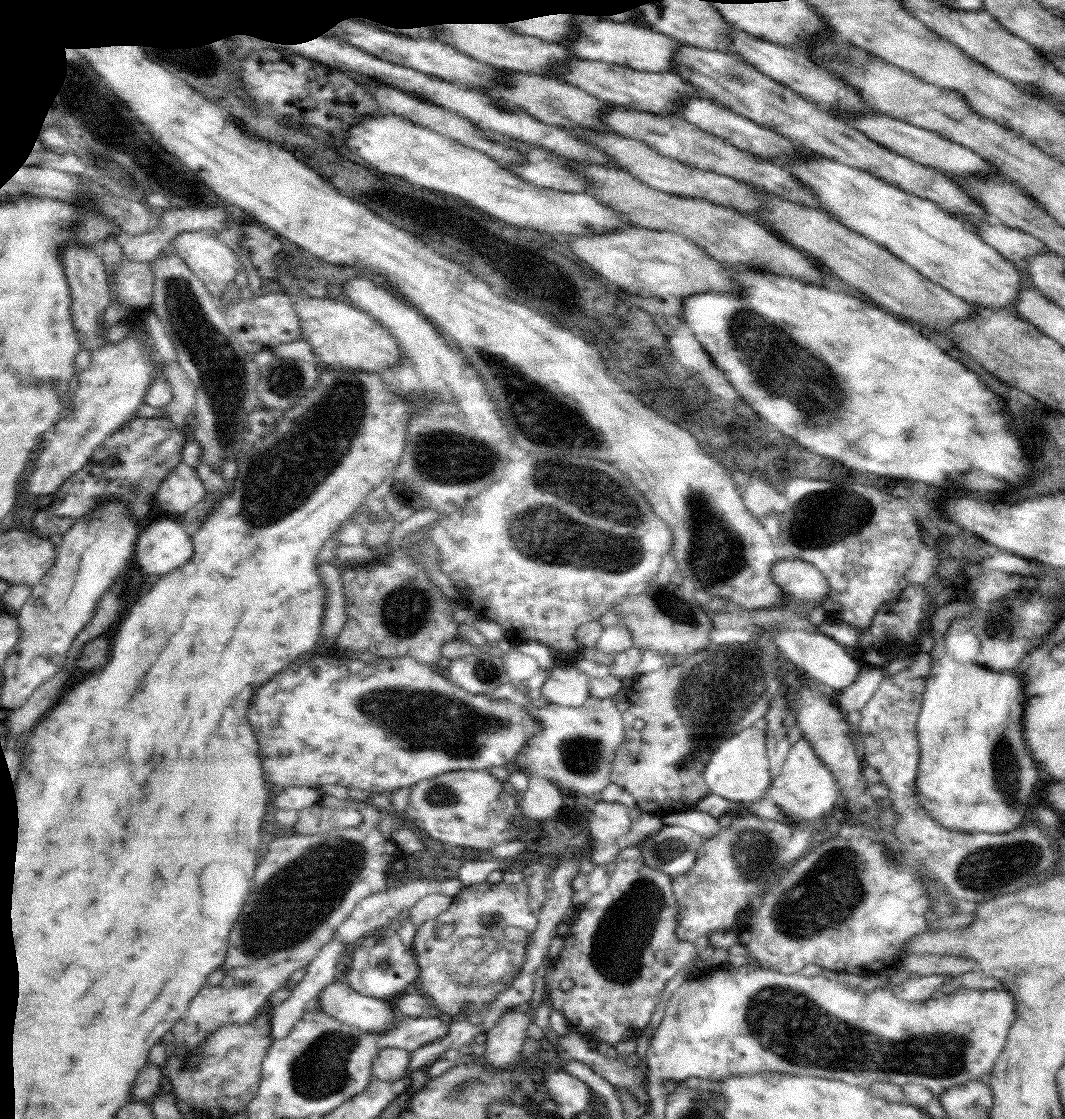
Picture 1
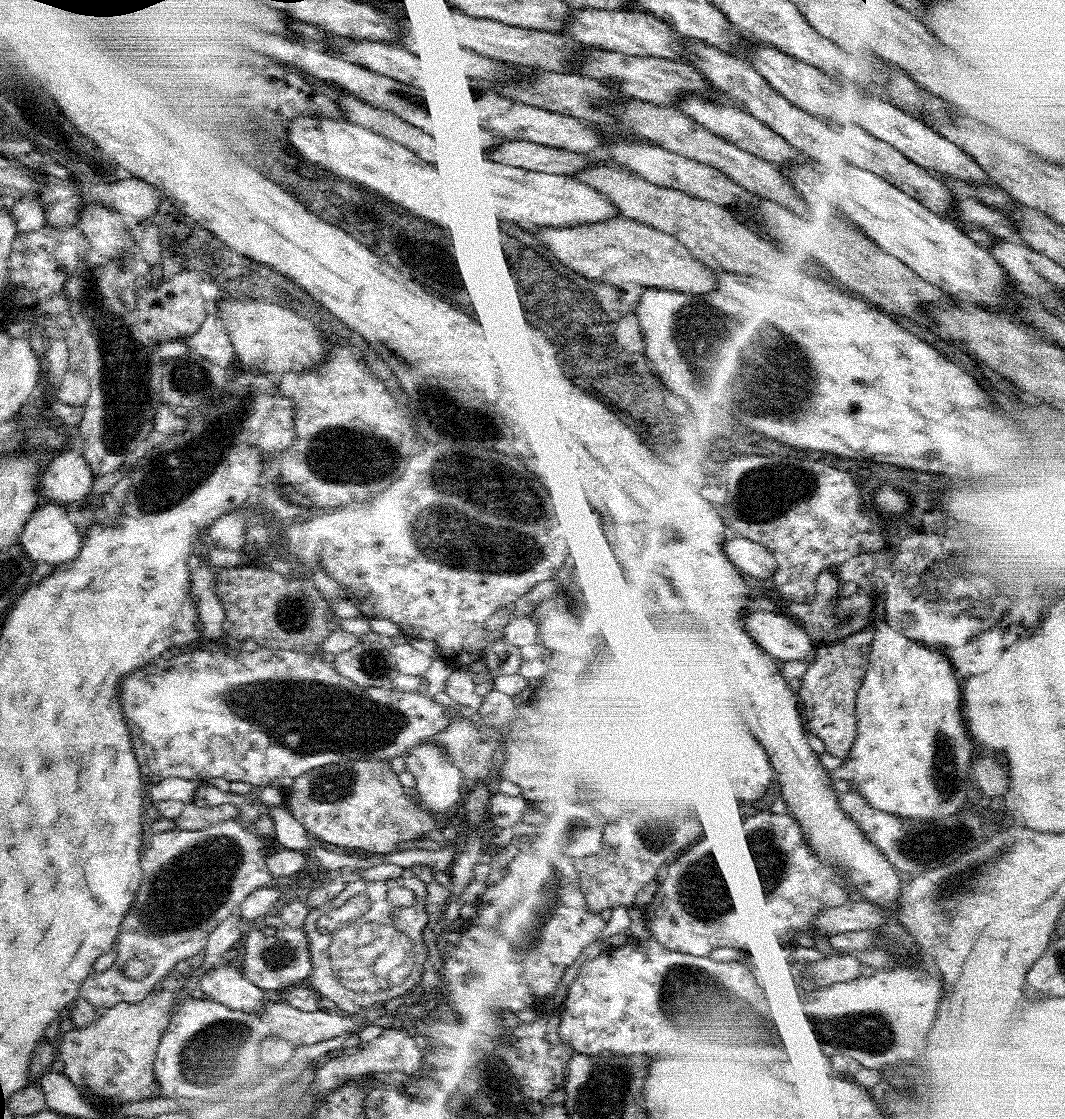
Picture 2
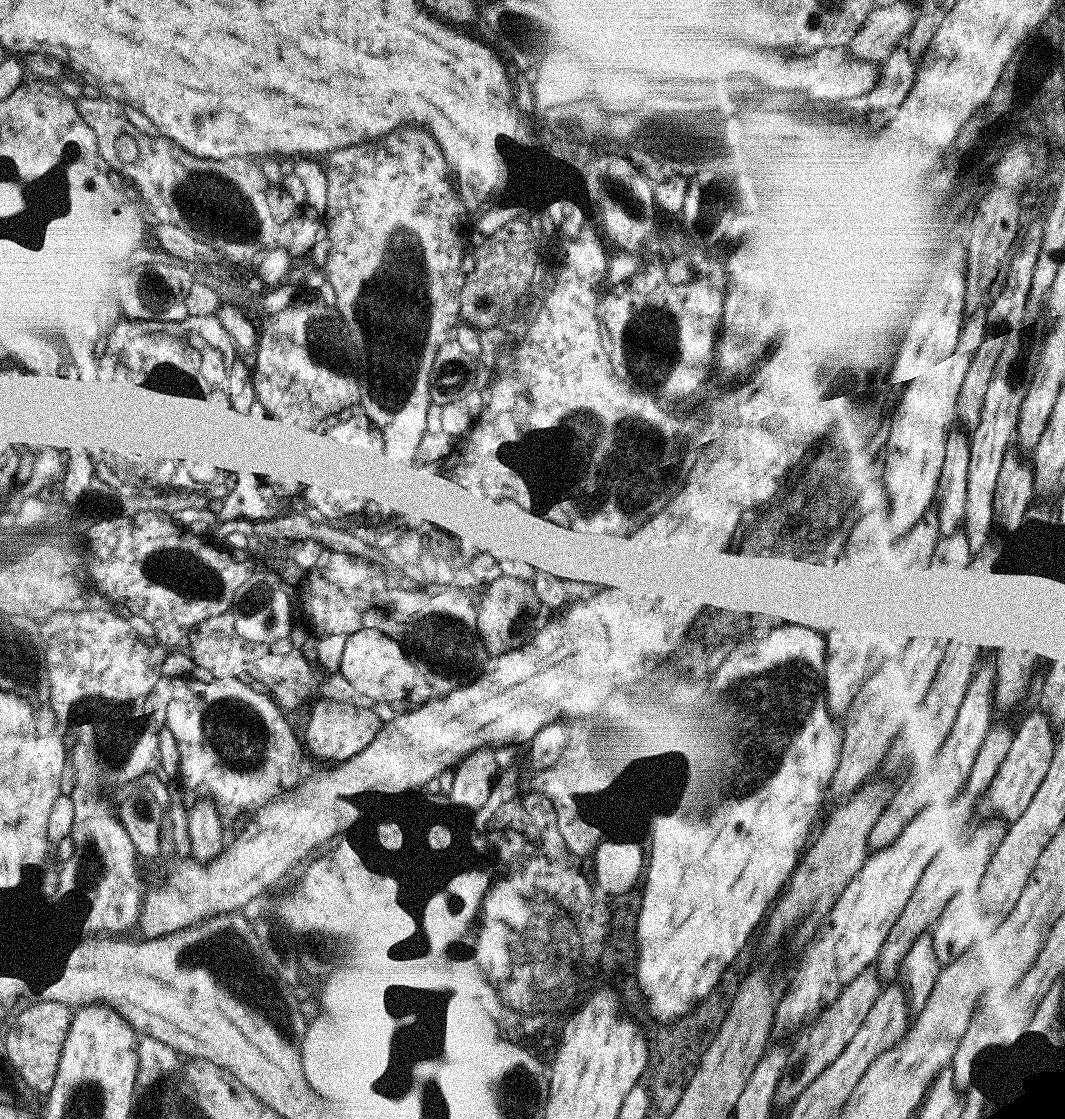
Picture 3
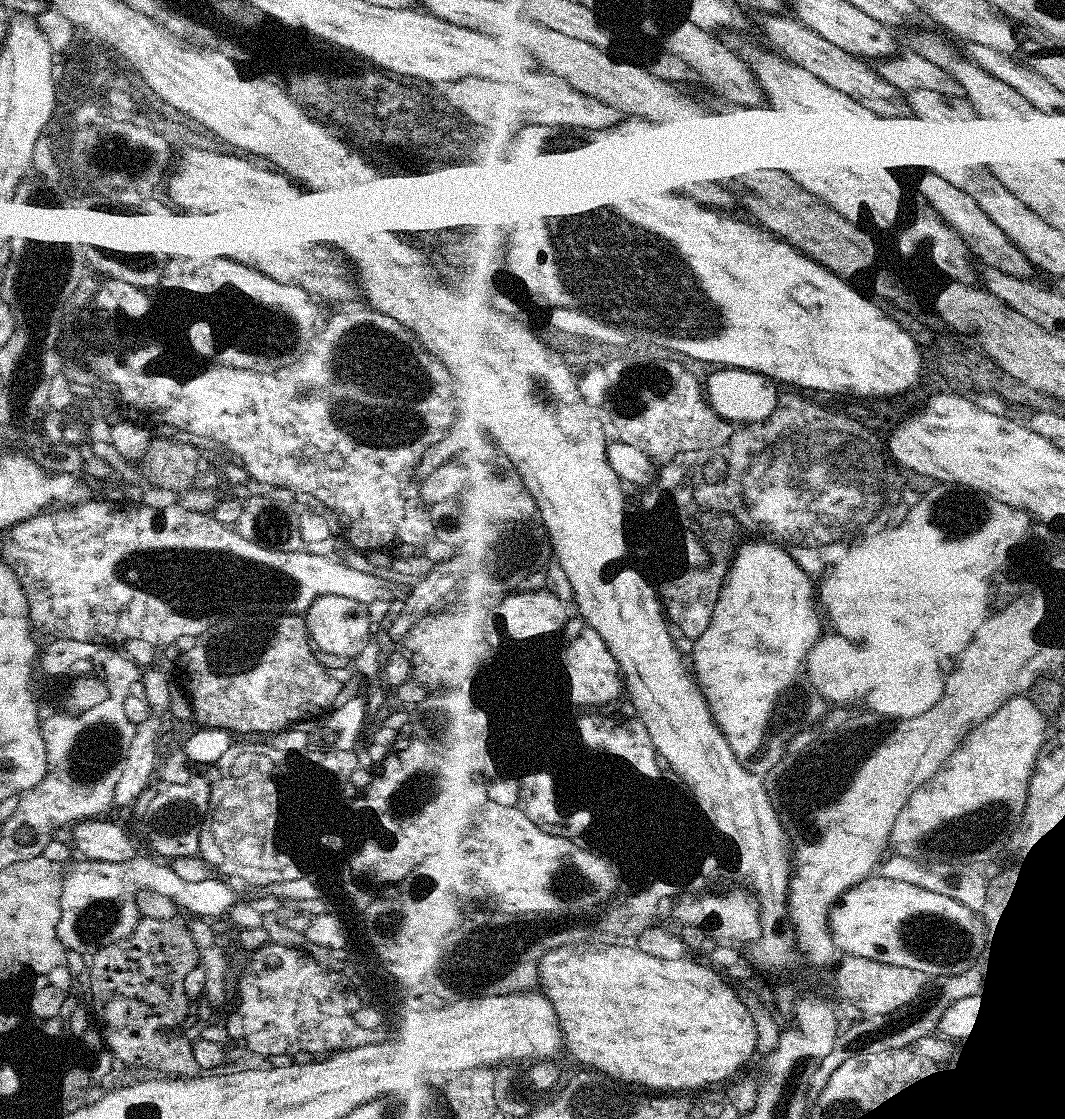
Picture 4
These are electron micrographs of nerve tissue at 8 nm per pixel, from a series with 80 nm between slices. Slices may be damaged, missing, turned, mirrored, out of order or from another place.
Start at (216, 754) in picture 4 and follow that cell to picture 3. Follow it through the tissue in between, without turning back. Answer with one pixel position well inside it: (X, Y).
(231, 318)

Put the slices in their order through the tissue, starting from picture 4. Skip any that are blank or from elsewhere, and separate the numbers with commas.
4, 3, 2, 1

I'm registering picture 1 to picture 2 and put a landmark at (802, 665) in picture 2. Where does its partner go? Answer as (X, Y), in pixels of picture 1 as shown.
(858, 694)

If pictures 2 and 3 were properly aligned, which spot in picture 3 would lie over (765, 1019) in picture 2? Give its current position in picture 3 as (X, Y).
(110, 794)

